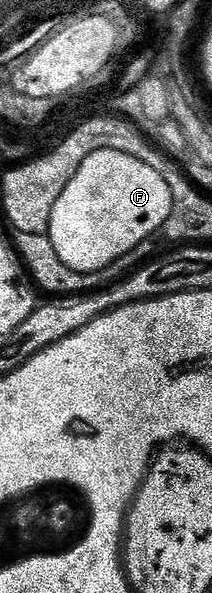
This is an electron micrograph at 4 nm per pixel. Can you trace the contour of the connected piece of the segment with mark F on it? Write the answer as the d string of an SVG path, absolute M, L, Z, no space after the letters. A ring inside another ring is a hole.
M99 151L91 154L81 164L81 168L69 180L65 192L61 192L61 200L53 208L49 241L57 248L57 256L70 270L78 274L95 276L98 270L119 262L130 250L135 250L146 238L162 231L167 225L167 217L171 214L171 193L169 184L153 168L133 157L115 151Z

